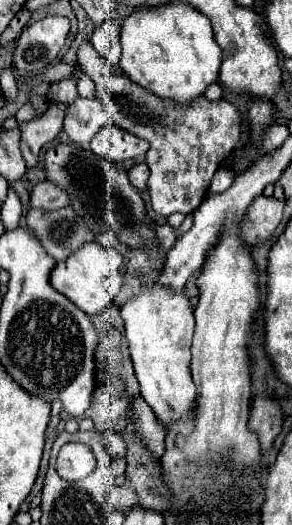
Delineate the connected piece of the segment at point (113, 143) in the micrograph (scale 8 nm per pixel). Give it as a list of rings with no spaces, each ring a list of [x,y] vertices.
[[[115,124],[101,128],[101,132],[91,140],[91,150],[113,162],[125,162],[145,156],[147,148],[149,144],[145,140],[125,132]]]

